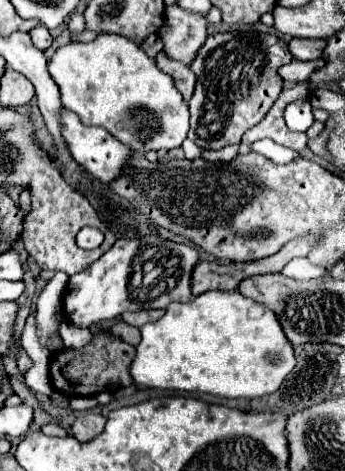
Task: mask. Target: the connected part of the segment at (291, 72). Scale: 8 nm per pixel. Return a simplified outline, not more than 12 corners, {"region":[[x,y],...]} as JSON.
{"region":[[322,59],[296,61],[280,67],[280,77],[290,83],[308,81],[324,67]]}

